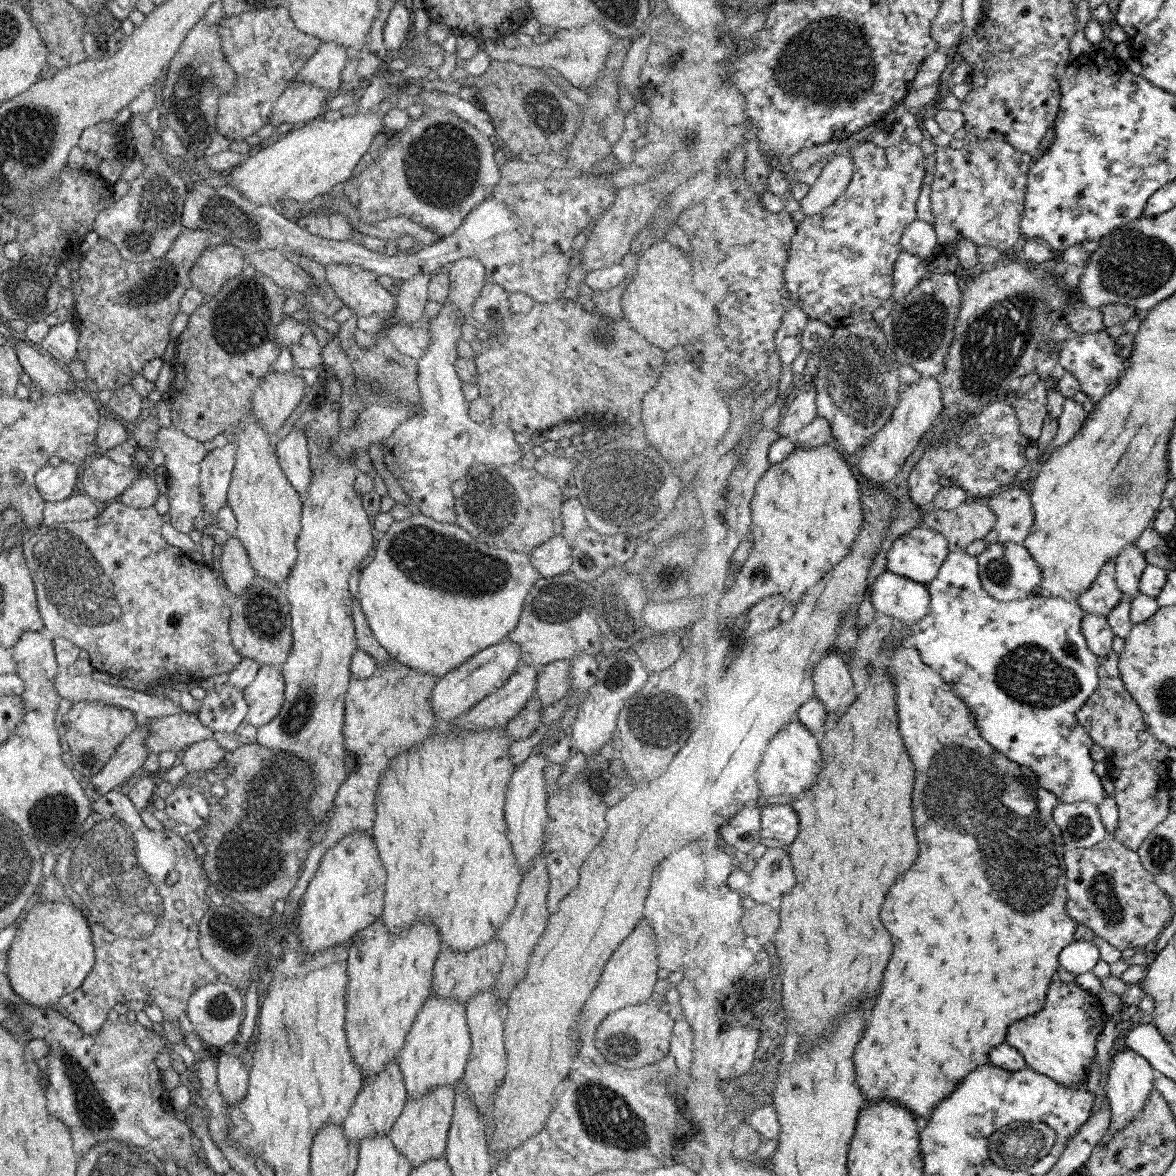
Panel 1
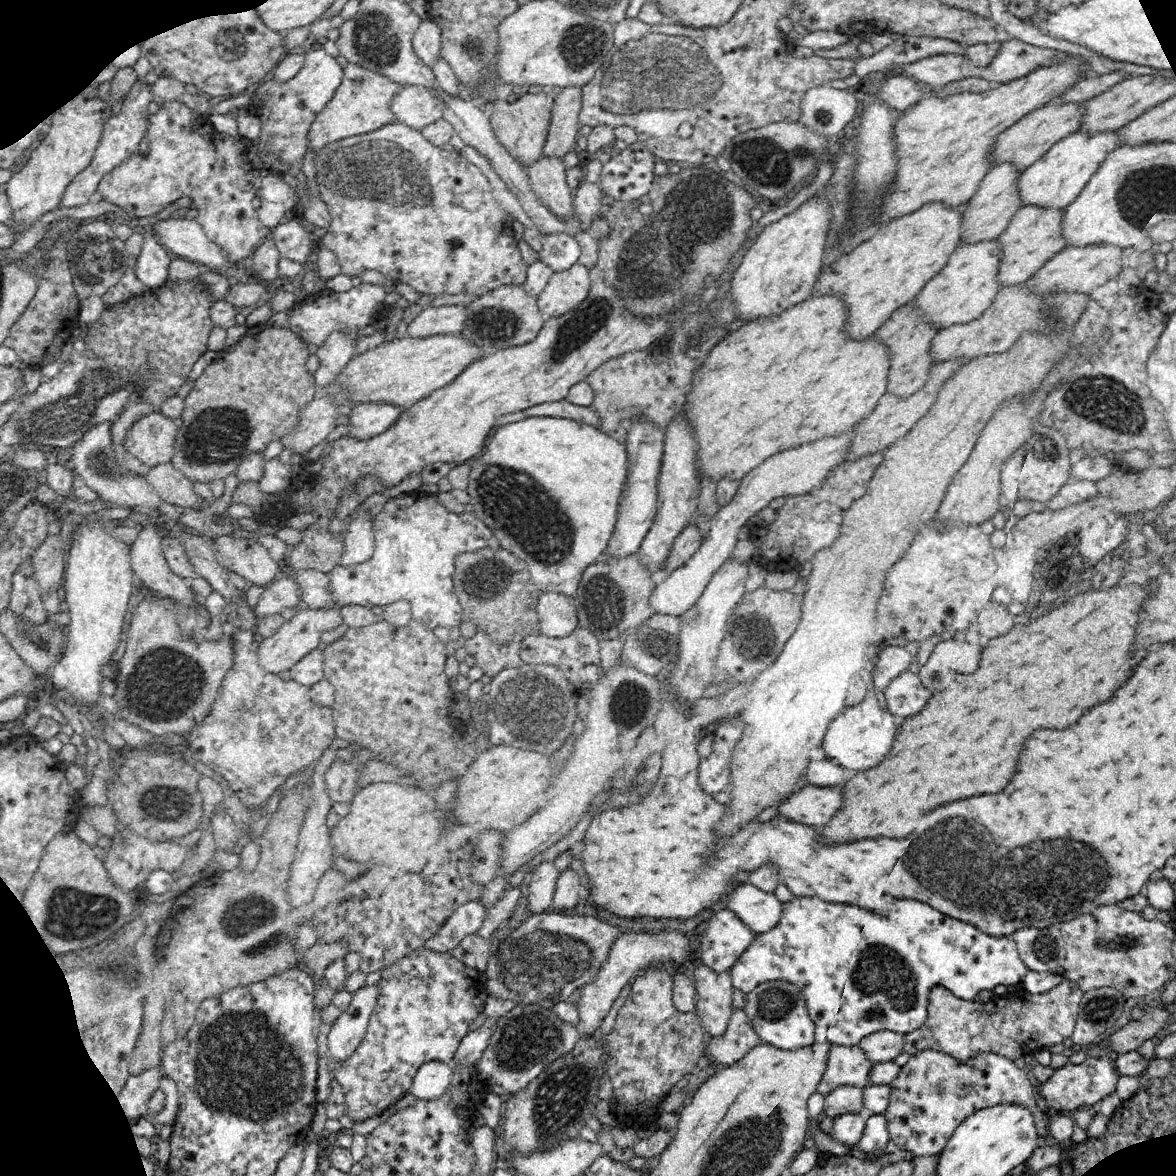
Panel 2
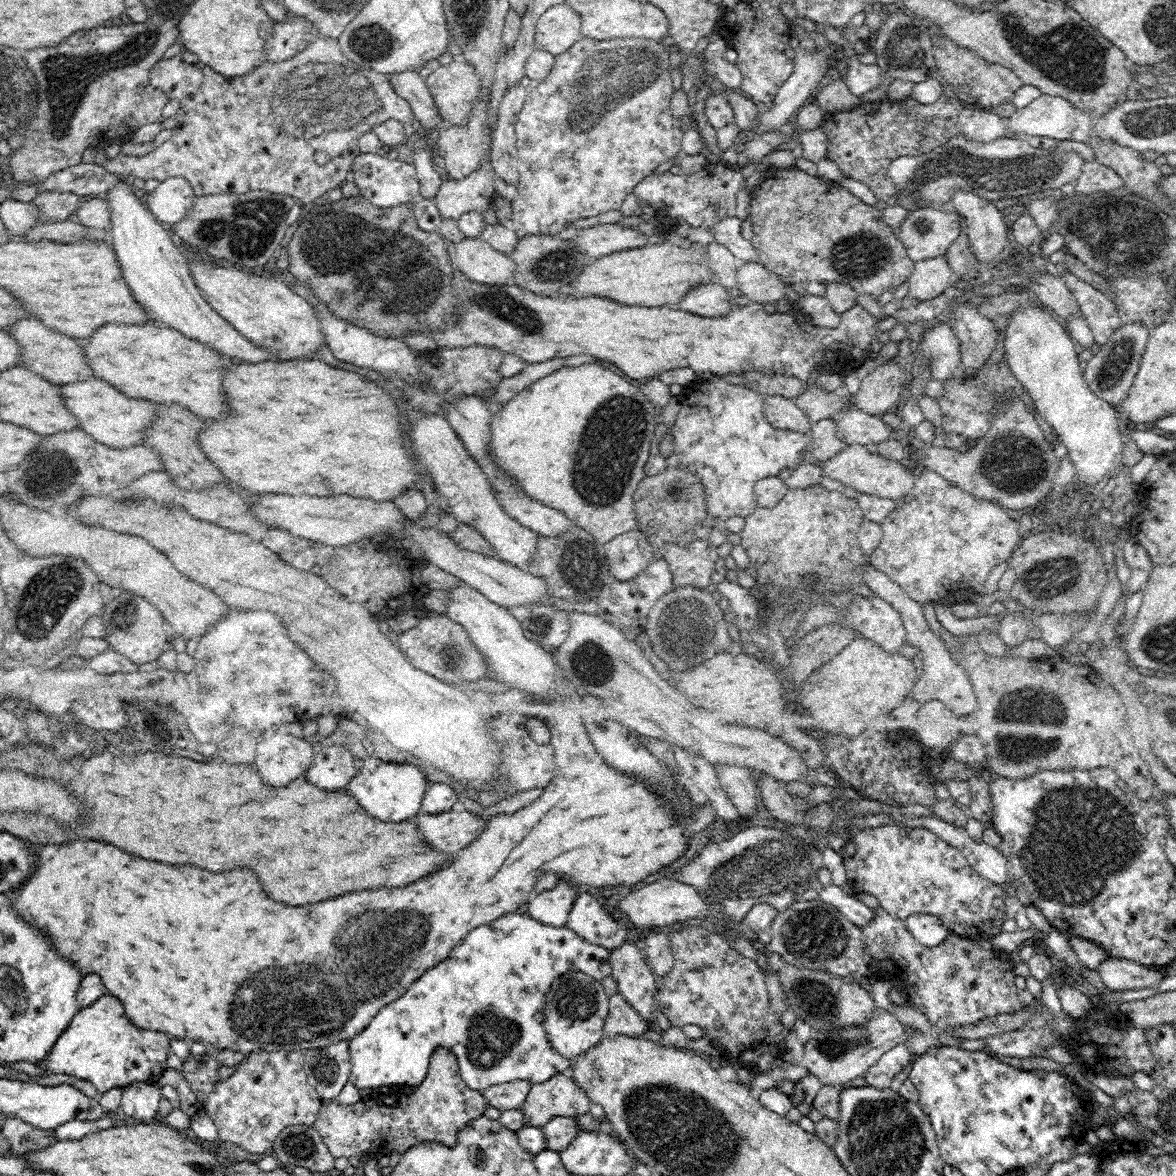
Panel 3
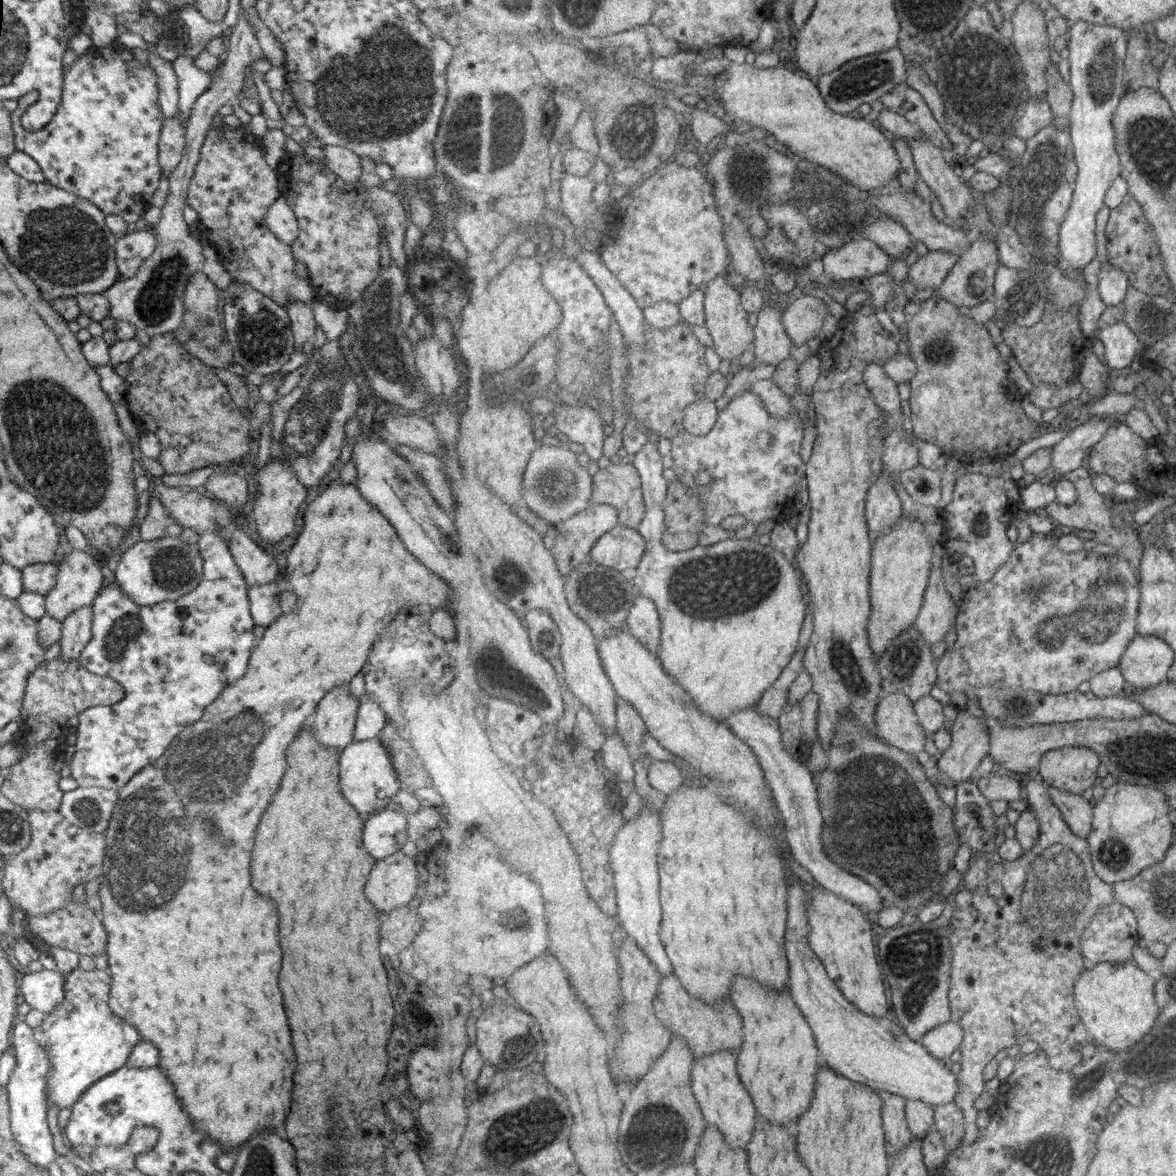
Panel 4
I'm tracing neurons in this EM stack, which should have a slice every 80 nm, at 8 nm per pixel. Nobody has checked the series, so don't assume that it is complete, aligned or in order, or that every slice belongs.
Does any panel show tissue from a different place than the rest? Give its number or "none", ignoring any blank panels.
none

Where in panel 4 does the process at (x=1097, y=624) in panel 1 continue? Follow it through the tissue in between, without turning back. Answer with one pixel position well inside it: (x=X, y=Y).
(x=77, y=628)

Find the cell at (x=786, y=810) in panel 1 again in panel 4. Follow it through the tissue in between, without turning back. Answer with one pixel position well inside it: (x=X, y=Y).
(x=384, y=834)

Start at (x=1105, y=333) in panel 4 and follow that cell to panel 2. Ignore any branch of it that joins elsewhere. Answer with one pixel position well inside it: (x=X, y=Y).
(x=151, y=266)

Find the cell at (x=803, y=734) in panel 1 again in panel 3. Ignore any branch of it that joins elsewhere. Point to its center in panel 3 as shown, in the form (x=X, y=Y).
(x=393, y=792)

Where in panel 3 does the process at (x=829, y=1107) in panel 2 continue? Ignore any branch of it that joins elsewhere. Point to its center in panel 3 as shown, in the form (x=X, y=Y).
(x=560, y=1133)

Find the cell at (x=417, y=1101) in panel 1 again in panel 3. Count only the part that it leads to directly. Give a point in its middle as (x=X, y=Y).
(x=24, y=396)

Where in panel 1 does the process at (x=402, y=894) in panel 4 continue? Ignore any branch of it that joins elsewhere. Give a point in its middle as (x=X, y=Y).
(x=774, y=876)

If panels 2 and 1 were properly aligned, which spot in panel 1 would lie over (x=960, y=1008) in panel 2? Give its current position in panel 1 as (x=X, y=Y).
(x=1095, y=727)

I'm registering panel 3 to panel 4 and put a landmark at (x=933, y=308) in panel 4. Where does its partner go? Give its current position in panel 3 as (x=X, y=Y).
(x=895, y=268)

